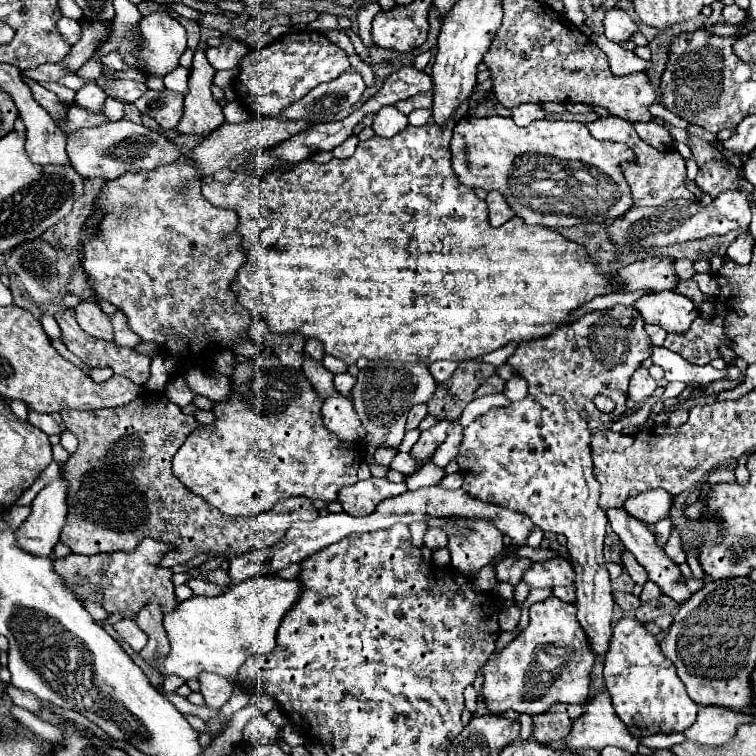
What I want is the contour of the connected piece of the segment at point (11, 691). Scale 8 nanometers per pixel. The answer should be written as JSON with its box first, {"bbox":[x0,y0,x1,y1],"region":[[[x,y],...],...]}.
{"bbox":[7,684,39,714],"region":[[[11,684],[7,686],[7,694],[11,696],[11,700],[17,704],[17,706],[21,706],[21,708],[27,708],[29,712],[33,712],[33,714],[37,714],[39,712],[39,700],[31,694],[31,692],[25,692],[25,690],[19,690],[19,688],[13,688]]]}

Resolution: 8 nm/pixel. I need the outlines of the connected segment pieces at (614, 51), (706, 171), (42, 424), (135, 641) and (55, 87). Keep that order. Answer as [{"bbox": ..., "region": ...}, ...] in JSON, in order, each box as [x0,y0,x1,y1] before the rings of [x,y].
[{"bbox":[593,30,651,76],"region":[[[597,30],[593,32],[593,42],[607,54],[609,64],[611,64],[611,72],[617,74],[617,76],[633,74],[633,72],[643,72],[643,70],[651,68],[651,62],[637,58],[633,52],[623,50],[619,44],[611,44],[611,40],[607,40]]]},{"bbox":[695,162,739,198],"region":[[[707,162],[703,168],[699,168],[699,174],[695,178],[697,186],[711,194],[713,198],[725,190],[737,190],[739,188],[739,172],[735,166],[725,162]]]},{"bbox":[29,410,61,434],"region":[[[29,410],[29,424],[37,426],[39,430],[43,430],[45,434],[61,434],[61,428],[59,424],[49,416],[49,414],[41,414],[41,412],[35,412],[35,410]]]},{"bbox":[113,618,147,652],"region":[[[125,618],[125,620],[117,622],[117,624],[113,624],[113,628],[117,630],[119,638],[123,642],[127,642],[135,652],[139,652],[147,644],[147,634],[135,624],[133,618]]]},{"bbox":[39,82,75,104],"region":[[[39,82],[43,88],[47,90],[51,90],[51,92],[55,92],[57,94],[57,98],[61,100],[61,102],[67,102],[67,104],[71,104],[73,102],[73,98],[75,98],[75,90],[71,90],[71,88],[65,88],[65,86],[61,86],[61,84],[57,84],[57,82]]]}]

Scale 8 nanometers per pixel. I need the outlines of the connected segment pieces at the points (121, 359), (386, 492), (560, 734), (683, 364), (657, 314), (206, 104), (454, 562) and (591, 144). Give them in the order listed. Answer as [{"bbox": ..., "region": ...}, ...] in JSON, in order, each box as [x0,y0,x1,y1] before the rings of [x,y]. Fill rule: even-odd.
[{"bbox":[55,308,151,386],"region":[[[69,308],[67,312],[55,314],[55,320],[59,322],[61,332],[63,332],[63,344],[65,344],[75,356],[79,356],[85,364],[89,364],[89,366],[93,366],[93,368],[111,368],[115,374],[125,376],[125,378],[129,378],[131,382],[135,382],[135,384],[139,384],[139,386],[143,386],[143,384],[149,380],[149,364],[151,364],[151,358],[149,358],[149,356],[141,356],[141,354],[137,354],[137,352],[131,350],[131,348],[119,348],[119,346],[113,344],[113,342],[99,340],[99,338],[93,338],[91,334],[83,332],[81,326],[77,324],[77,320],[75,320],[75,310],[73,310],[73,308]]]},{"bbox":[339,478,407,516],"region":[[[369,478],[363,482],[357,482],[353,486],[345,486],[339,490],[339,502],[343,506],[343,510],[351,516],[367,516],[371,514],[377,504],[385,498],[391,496],[399,496],[407,490],[405,482],[401,484],[393,484],[387,478]]]},{"bbox":[533,704,583,742],"region":[[[553,704],[547,712],[533,716],[533,738],[537,742],[561,742],[569,734],[569,724],[583,714],[579,704]]]},{"bbox":[651,346,725,384],"region":[[[651,346],[651,360],[653,364],[661,366],[665,370],[667,382],[699,382],[709,384],[713,380],[719,380],[725,376],[725,370],[715,370],[713,366],[695,366],[683,356],[663,348],[663,346]]]},{"bbox":[633,292,697,332],"region":[[[649,292],[643,294],[633,308],[647,324],[657,324],[667,332],[685,332],[697,316],[695,304],[675,292]]]},{"bbox":[177,48,225,136],"region":[[[197,48],[189,76],[189,94],[185,96],[183,118],[177,124],[177,130],[181,134],[207,136],[225,122],[221,106],[211,94],[211,82],[214,76],[215,70],[205,58],[205,48]]]},{"bbox":[447,522,503,578],"region":[[[475,522],[475,532],[467,536],[451,536],[447,544],[451,566],[471,578],[503,550],[503,534],[491,522]]]},{"bbox":[451,116,633,228],"region":[[[465,116],[453,130],[451,154],[453,170],[461,184],[469,188],[483,188],[487,192],[499,190],[525,224],[561,228],[587,222],[605,222],[623,216],[631,208],[631,192],[619,164],[623,160],[633,160],[633,150],[621,142],[595,140],[581,122],[539,120],[527,128],[519,128],[511,118],[503,116]]]}]

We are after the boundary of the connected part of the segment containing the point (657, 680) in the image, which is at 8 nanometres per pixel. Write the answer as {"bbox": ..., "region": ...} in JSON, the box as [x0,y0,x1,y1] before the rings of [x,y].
{"bbox":[603,618,699,738],"region":[[[621,618],[617,622],[611,636],[611,648],[605,656],[603,676],[617,716],[635,738],[683,732],[695,722],[699,704],[687,696],[675,666],[663,656],[655,636],[651,636],[641,622],[633,618]]]}

